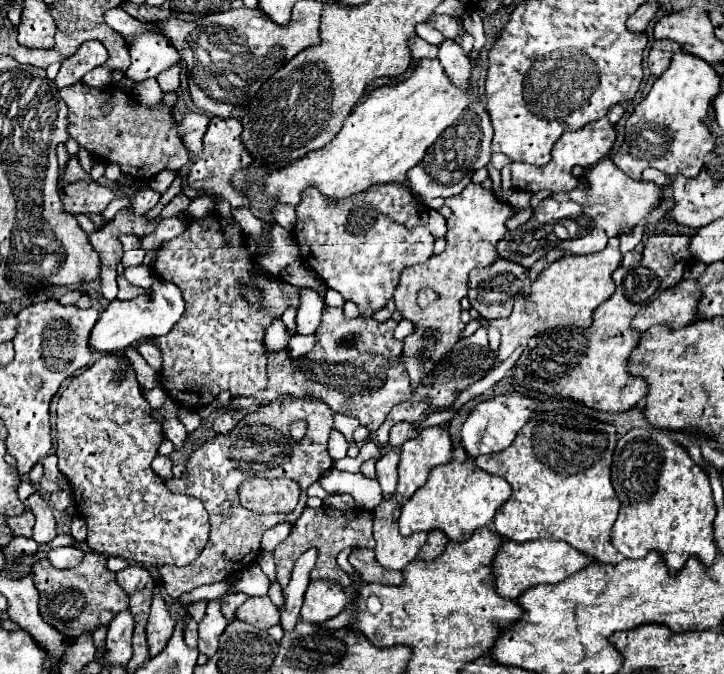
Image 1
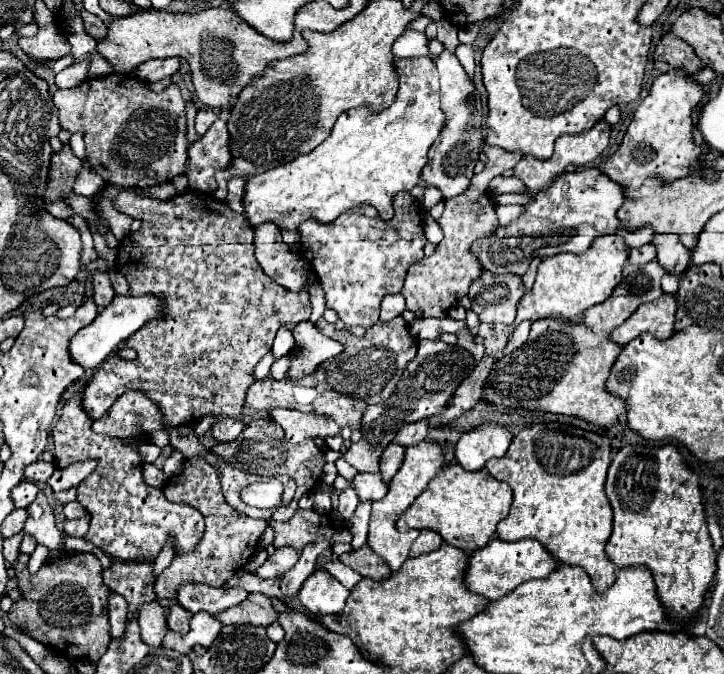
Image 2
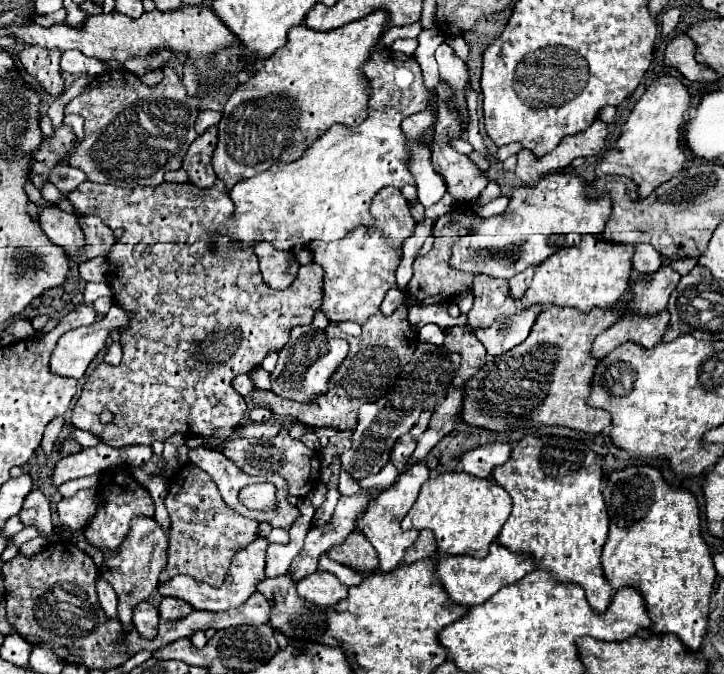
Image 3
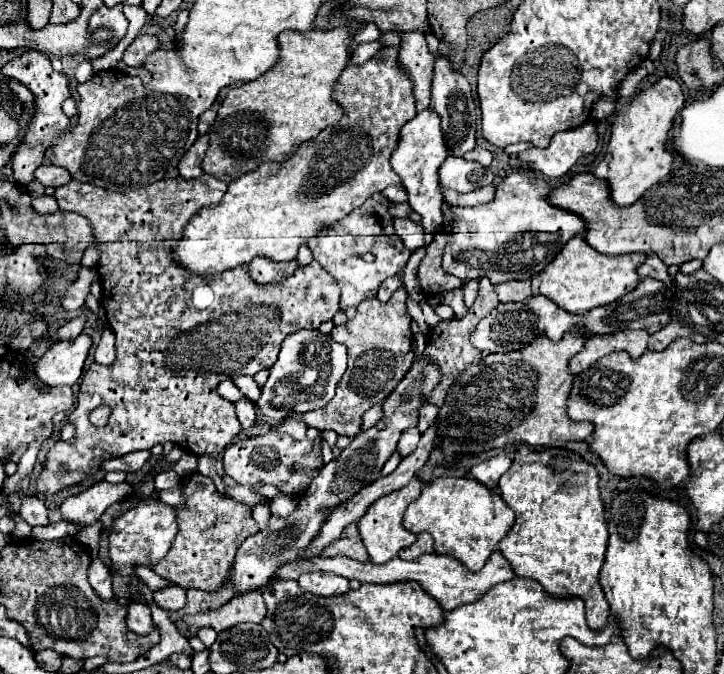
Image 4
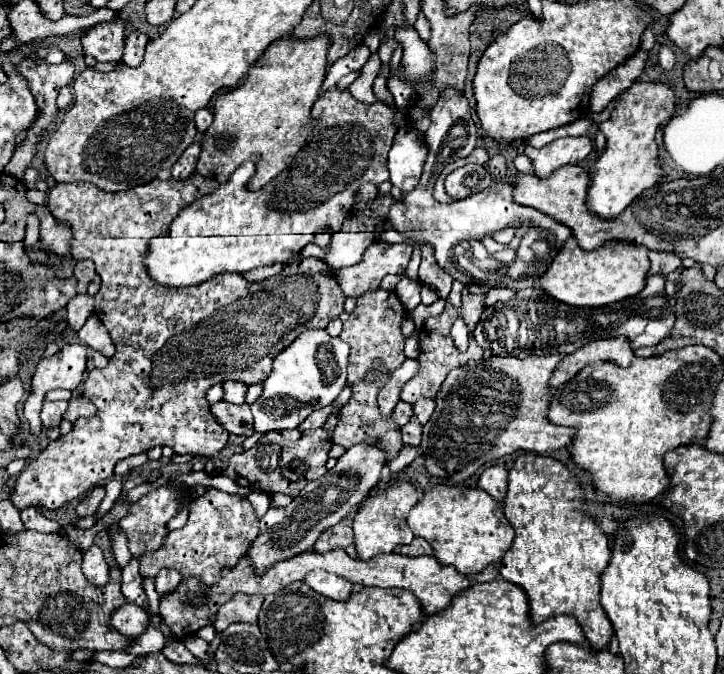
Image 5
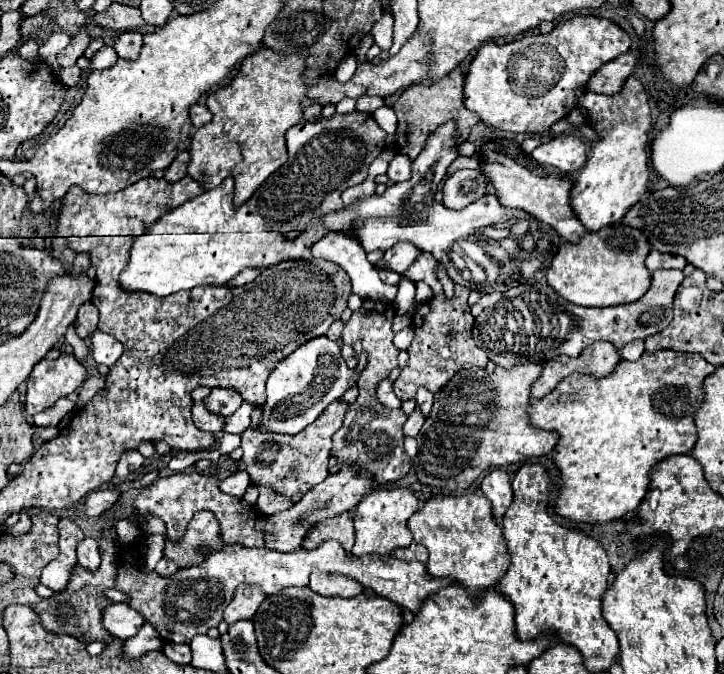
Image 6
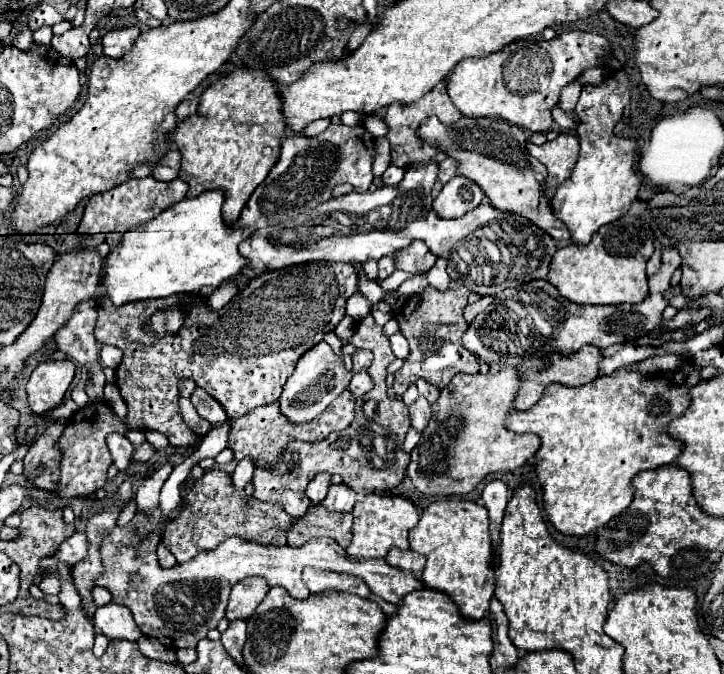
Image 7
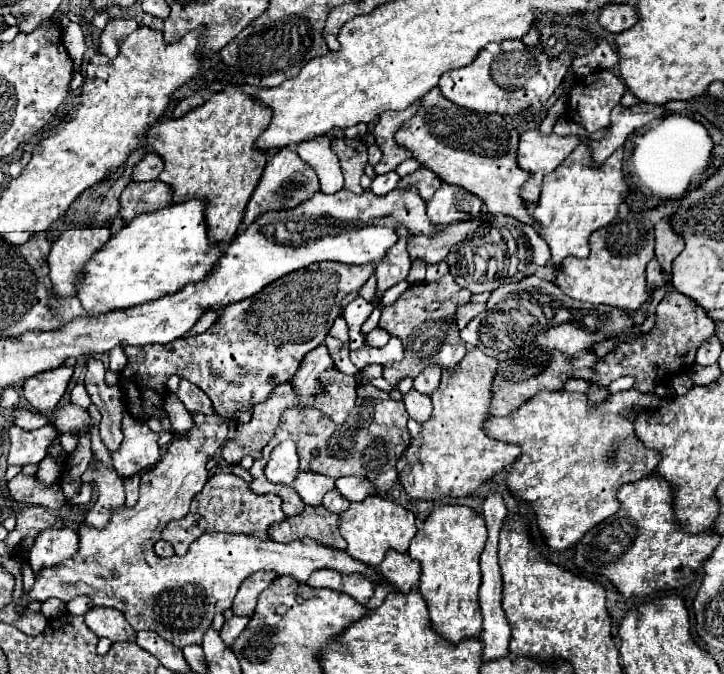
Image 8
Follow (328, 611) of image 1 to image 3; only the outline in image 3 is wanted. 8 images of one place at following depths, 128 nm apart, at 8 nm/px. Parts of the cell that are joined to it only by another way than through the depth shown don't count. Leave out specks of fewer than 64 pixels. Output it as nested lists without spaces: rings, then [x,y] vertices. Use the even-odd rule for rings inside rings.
[[[314,572],[298,582],[298,594],[318,606],[330,608],[348,596],[348,588],[330,572]]]

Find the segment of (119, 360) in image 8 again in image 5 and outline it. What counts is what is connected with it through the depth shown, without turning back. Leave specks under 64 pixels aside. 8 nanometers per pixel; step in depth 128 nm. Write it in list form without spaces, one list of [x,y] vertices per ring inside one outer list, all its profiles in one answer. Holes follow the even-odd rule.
[[[92,314],[92,316],[86,320],[86,324],[78,330],[78,336],[80,336],[80,340],[82,340],[84,344],[88,344],[90,348],[106,354],[108,358],[114,354],[114,344],[112,344],[112,340],[110,340],[110,334],[108,334],[108,330],[104,328],[104,324],[98,320],[96,314]]]

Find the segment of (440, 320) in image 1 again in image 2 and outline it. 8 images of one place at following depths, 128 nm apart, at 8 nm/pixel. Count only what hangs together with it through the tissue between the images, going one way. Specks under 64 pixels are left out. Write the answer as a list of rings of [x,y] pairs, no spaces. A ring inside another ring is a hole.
[[[484,146],[482,150],[488,156],[488,164],[486,164],[484,172],[480,172],[472,178],[472,184],[466,192],[462,192],[456,198],[444,200],[446,210],[438,220],[444,230],[444,240],[438,244],[438,248],[432,256],[422,258],[416,264],[412,264],[412,268],[408,268],[406,282],[404,282],[400,294],[406,298],[406,310],[414,312],[416,316],[420,316],[420,314],[424,318],[448,316],[448,310],[468,294],[472,280],[482,274],[482,264],[476,258],[476,254],[470,252],[470,248],[476,240],[492,236],[498,228],[496,206],[492,202],[492,196],[486,192],[486,178],[498,176],[500,172],[512,168],[512,164],[516,164],[522,158],[520,154],[514,156],[514,154],[508,154],[508,152],[504,152],[500,148],[492,148],[492,146]]]

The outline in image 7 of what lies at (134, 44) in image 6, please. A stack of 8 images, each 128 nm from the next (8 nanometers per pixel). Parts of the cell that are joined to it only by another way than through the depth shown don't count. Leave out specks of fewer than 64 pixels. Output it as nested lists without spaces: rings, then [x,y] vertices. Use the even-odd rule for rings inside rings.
[[[138,26],[132,28],[124,28],[124,30],[112,30],[102,38],[102,46],[104,46],[104,54],[110,58],[120,58],[124,54],[128,54],[134,46],[134,40],[138,38],[140,30]]]

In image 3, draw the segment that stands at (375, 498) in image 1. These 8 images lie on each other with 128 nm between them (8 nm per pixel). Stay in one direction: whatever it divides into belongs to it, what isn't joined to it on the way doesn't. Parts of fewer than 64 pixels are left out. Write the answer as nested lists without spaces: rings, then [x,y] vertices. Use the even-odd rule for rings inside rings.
[[[388,462],[378,474],[372,474],[372,476],[362,478],[362,480],[360,480],[360,486],[366,488],[366,490],[384,492],[384,490],[388,490],[388,488],[396,482],[396,476],[398,476],[398,470]]]

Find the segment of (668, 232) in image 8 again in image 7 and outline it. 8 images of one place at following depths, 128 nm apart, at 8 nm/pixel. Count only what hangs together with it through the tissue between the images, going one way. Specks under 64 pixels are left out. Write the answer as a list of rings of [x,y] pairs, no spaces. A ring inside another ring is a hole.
[[[662,248],[662,268],[654,276],[650,276],[650,280],[648,280],[650,294],[640,304],[632,304],[632,306],[630,304],[624,304],[624,306],[578,306],[574,302],[564,304],[564,312],[568,312],[568,316],[564,316],[564,320],[568,320],[568,324],[572,324],[572,332],[576,332],[576,336],[580,336],[580,346],[594,344],[598,348],[608,348],[612,344],[648,334],[650,330],[660,326],[662,312],[666,308],[664,292],[670,288],[672,272],[680,266],[680,262],[682,262],[682,258],[680,258],[678,250]]]

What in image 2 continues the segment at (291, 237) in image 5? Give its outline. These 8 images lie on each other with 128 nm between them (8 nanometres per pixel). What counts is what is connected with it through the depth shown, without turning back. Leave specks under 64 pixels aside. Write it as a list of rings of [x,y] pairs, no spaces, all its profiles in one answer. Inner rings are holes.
[[[398,58],[396,70],[400,74],[400,88],[396,102],[384,108],[384,112],[370,112],[368,106],[352,108],[336,120],[332,134],[310,154],[302,154],[288,164],[248,178],[244,206],[250,226],[256,228],[258,224],[274,222],[278,224],[278,228],[298,230],[304,218],[310,216],[324,224],[330,224],[332,220],[336,220],[336,216],[340,216],[340,212],[346,212],[356,204],[372,204],[384,220],[390,220],[394,216],[394,194],[400,190],[412,190],[416,184],[420,184],[420,170],[426,164],[428,148],[434,144],[446,122],[446,114],[440,108],[440,78],[436,64],[430,58]]]

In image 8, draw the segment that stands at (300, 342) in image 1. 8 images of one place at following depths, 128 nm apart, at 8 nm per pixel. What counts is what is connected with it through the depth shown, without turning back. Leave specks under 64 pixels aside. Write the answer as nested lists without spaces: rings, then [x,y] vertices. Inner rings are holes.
[[[182,380],[182,382],[180,382],[178,398],[184,402],[184,406],[186,406],[190,412],[196,412],[196,414],[216,414],[212,402],[208,400],[208,396],[206,396],[198,386],[194,386],[194,384],[188,382],[188,380]]]

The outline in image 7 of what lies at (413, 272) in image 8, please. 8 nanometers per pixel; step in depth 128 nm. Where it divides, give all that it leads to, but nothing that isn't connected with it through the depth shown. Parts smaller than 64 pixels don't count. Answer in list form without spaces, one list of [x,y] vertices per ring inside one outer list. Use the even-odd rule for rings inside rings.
[[[414,276],[414,278],[410,278],[410,280],[406,280],[396,292],[398,292],[398,296],[402,296],[402,294],[408,294],[408,296],[412,296],[412,294],[420,294],[424,288],[428,286],[428,282],[426,282],[426,276]]]

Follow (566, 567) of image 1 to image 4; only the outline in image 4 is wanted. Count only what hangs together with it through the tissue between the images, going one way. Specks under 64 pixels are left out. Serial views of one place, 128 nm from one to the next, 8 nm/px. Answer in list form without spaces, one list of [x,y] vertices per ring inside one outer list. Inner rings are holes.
[[[492,552],[488,562],[484,564],[482,570],[478,572],[472,572],[468,568],[464,568],[464,564],[452,556],[446,556],[446,554],[424,554],[416,560],[402,560],[402,558],[392,558],[388,564],[372,564],[372,562],[358,562],[358,560],[352,560],[352,558],[322,558],[318,556],[316,560],[292,560],[290,564],[284,564],[274,576],[272,580],[286,580],[286,578],[292,578],[292,580],[298,580],[298,576],[302,576],[304,572],[332,572],[332,574],[338,574],[338,576],[344,576],[348,580],[356,578],[360,580],[362,584],[364,582],[374,582],[374,584],[388,584],[388,582],[406,582],[406,580],[416,580],[420,582],[420,586],[430,594],[434,596],[440,606],[450,612],[458,606],[464,606],[464,604],[470,604],[470,602],[476,602],[480,596],[484,596],[484,592],[488,592],[490,588],[494,588],[496,584],[500,582],[506,582],[506,580],[512,580],[514,578],[514,570],[510,568],[508,560],[504,560],[502,552]]]

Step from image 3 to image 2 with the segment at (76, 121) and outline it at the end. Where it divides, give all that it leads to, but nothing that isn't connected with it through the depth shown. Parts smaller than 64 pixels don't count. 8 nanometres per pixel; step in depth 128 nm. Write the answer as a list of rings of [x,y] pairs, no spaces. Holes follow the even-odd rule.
[[[72,134],[70,136],[70,148],[72,152],[80,158],[80,160],[86,160],[86,146],[84,146],[84,140],[80,134]]]

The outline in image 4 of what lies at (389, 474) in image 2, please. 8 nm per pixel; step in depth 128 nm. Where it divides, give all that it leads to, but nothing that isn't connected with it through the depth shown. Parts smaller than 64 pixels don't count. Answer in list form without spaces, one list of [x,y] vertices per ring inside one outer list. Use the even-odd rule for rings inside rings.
[[[408,428],[402,436],[400,436],[400,442],[398,442],[398,454],[404,458],[408,454],[412,454],[416,450],[416,444],[420,440],[420,432],[418,428]]]

